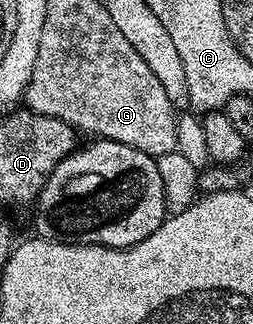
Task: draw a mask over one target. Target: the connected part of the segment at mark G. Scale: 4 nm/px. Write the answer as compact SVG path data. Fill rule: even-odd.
M117 25L112 30L104 30L104 38L96 38L96 30L88 34L88 58L48 58L48 42L38 43L38 54L44 58L34 60L32 75L28 81L28 91L23 96L27 109L42 116L69 122L77 131L84 130L88 136L97 139L108 138L111 142L130 144L142 152L158 159L166 152L177 149L176 117L178 111L172 106L166 91L151 72L146 61L134 50L133 45L122 34L116 34Z

